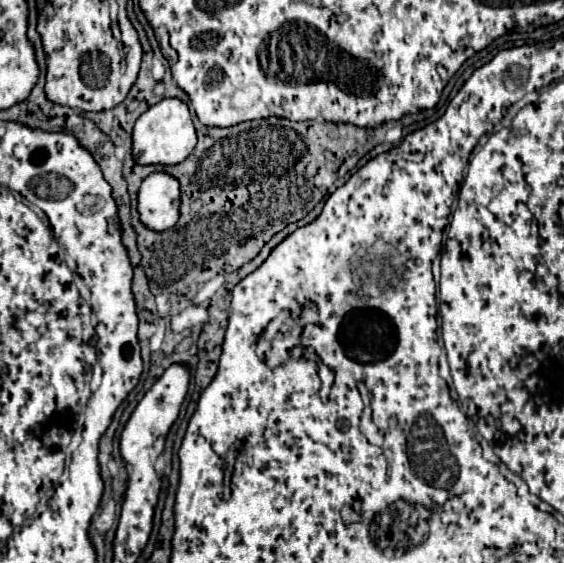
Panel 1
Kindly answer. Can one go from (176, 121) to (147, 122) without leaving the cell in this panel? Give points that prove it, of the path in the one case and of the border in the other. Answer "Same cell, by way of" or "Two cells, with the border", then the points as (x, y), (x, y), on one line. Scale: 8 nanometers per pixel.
Same cell, by way of (161, 121)

